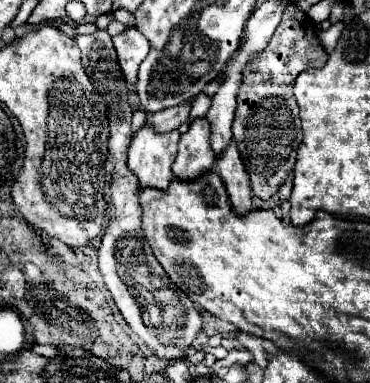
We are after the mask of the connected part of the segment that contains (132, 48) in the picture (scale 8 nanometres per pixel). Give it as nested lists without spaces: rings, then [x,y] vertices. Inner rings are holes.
[[[128,28],[122,34],[112,36],[112,42],[118,52],[118,62],[120,62],[120,68],[122,68],[126,82],[134,84],[136,74],[138,74],[138,66],[148,56],[148,50],[150,50],[146,38],[138,30]]]

